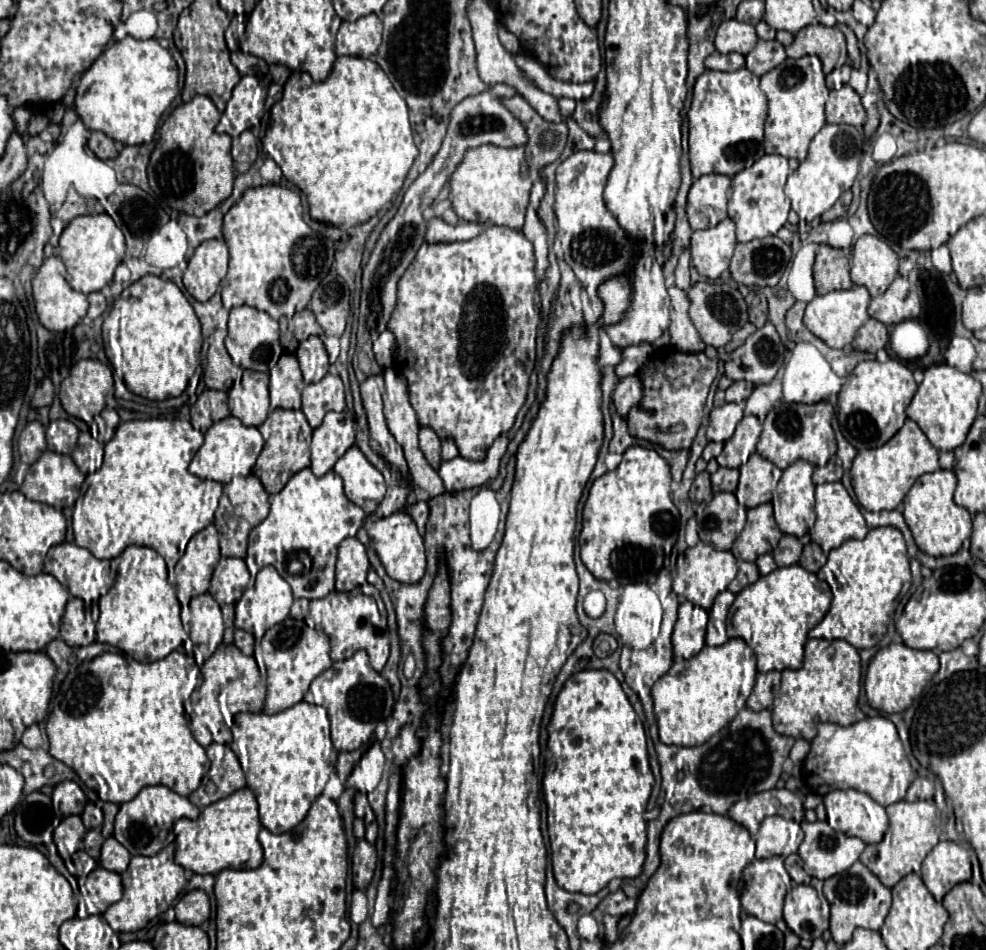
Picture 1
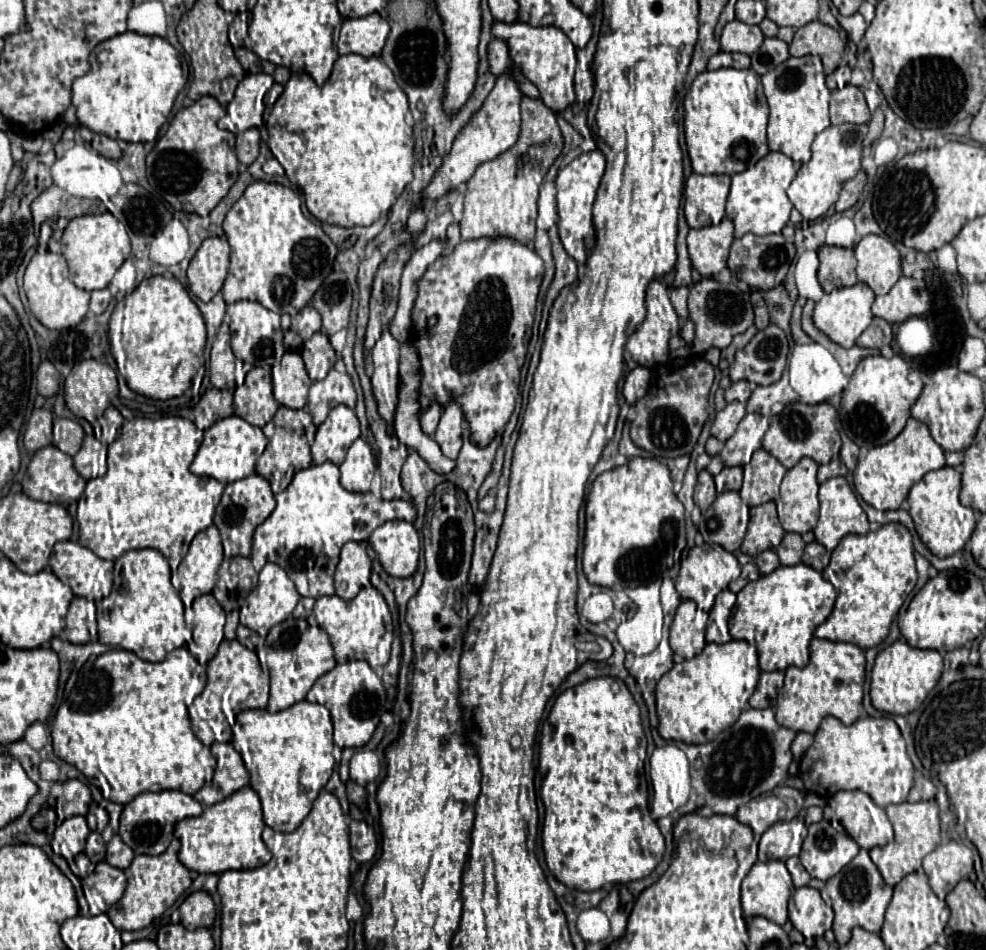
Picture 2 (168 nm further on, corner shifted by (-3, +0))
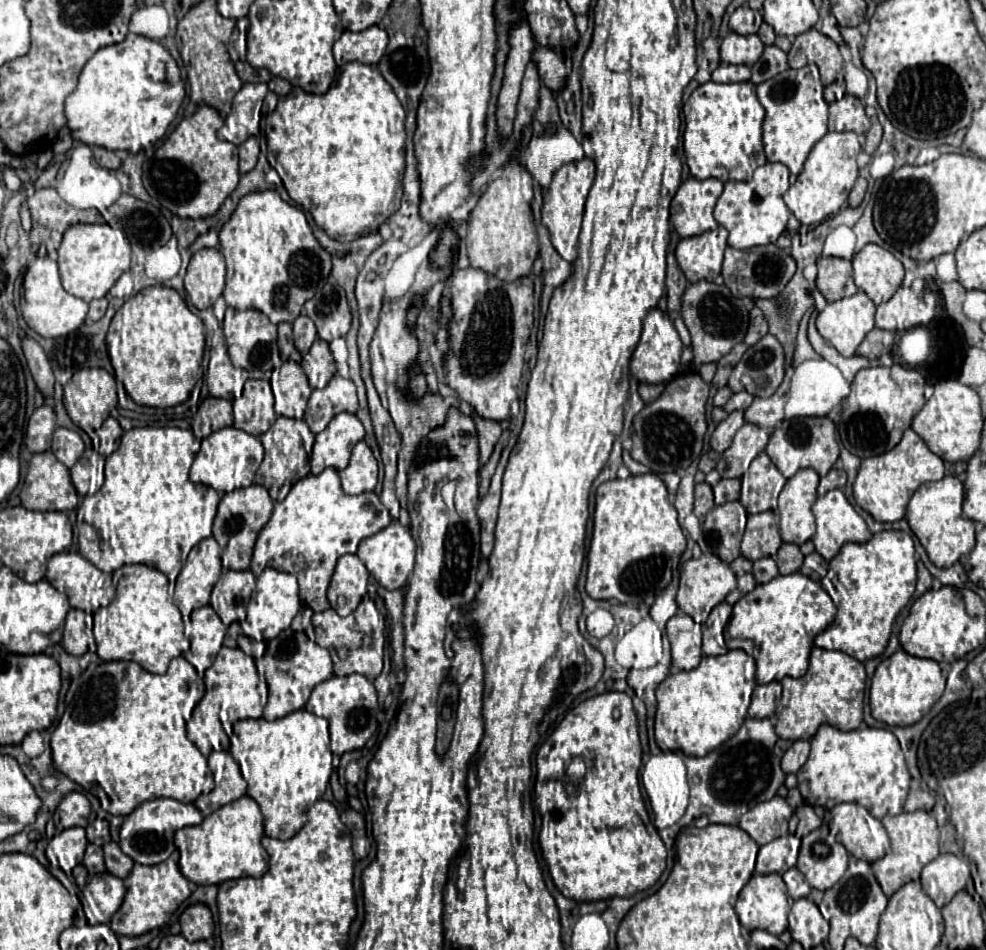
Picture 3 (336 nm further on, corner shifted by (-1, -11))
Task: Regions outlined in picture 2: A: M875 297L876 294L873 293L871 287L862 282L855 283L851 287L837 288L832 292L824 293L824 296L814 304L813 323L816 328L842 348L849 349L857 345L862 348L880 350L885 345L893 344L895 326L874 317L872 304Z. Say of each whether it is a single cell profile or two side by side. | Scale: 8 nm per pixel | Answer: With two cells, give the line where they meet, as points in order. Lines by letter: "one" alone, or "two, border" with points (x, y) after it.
A: two, border (874, 317), (871, 323), (858, 336), (855, 341), (856, 344)

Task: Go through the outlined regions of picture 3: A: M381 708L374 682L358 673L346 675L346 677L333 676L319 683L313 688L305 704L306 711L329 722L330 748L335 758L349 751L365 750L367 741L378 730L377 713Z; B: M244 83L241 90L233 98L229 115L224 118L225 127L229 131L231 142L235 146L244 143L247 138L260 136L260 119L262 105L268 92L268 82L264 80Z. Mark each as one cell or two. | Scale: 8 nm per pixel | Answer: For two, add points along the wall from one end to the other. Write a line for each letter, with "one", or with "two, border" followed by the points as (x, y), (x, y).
A: one
B: one

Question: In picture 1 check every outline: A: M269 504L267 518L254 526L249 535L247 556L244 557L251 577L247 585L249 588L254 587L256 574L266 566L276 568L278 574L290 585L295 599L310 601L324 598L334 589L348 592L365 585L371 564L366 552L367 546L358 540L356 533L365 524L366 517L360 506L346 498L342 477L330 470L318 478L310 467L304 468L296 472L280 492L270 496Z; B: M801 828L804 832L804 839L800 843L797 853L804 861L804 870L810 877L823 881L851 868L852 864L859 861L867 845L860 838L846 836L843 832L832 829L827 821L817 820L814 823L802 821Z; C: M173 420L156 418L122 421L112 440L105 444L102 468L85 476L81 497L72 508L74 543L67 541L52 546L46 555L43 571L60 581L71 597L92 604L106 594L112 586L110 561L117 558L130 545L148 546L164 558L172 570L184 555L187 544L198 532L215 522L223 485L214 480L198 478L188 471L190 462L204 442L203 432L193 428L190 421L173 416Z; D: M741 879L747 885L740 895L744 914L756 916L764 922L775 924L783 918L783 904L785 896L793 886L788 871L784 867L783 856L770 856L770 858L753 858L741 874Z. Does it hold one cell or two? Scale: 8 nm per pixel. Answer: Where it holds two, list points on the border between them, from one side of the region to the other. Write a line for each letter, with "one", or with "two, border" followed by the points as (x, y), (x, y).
A: two, border (355, 537), (346, 537), (337, 547), (334, 565), (335, 588)
B: one
C: two, border (74, 543), (85, 547), (96, 557), (110, 560)
D: one

